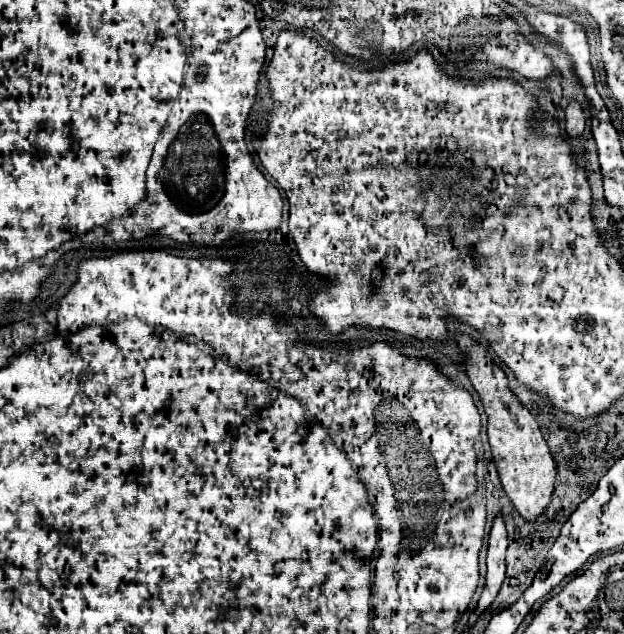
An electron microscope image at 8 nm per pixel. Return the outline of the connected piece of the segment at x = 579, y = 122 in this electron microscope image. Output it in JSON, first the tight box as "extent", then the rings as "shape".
{"extent":[566,102,586,136],"shape":[[[570,102],[566,108],[566,132],[568,136],[580,136],[584,132],[584,124],[586,124],[586,114],[580,106],[580,102]]]}

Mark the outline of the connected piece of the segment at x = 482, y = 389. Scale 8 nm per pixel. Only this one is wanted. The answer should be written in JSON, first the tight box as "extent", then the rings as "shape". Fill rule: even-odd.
{"extent":[458,338,556,522],"shape":[[[464,338],[458,342],[460,350],[466,354],[466,372],[468,378],[478,392],[484,412],[488,416],[488,442],[492,450],[494,464],[498,468],[500,484],[508,494],[510,502],[518,510],[518,514],[526,522],[534,522],[544,514],[550,504],[556,480],[556,464],[550,456],[548,444],[540,434],[536,418],[516,400],[516,396],[508,390],[508,378],[504,370],[492,362],[490,352],[484,346],[478,346],[472,338]]]}

